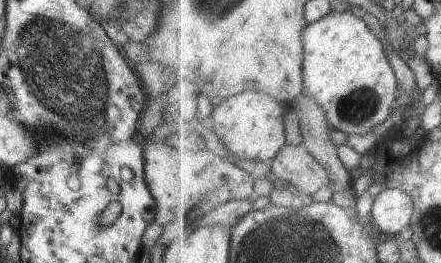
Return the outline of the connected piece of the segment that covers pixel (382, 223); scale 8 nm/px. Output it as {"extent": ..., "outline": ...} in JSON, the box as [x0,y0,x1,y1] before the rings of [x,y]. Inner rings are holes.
{"extent":[370,188,416,237],"outline":[[[385,188],[375,198],[370,218],[383,237],[397,237],[412,224],[415,209],[416,202],[412,195],[402,190]]]}

